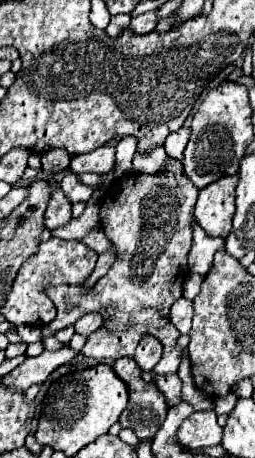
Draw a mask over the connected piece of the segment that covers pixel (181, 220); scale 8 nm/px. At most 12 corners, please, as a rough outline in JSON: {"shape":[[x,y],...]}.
{"shape":[[178,160],[112,182],[100,224],[118,260],[92,288],[46,288],[44,338],[98,312],[84,356],[182,350],[182,296],[198,188]]}

